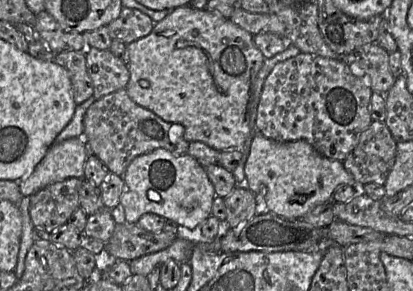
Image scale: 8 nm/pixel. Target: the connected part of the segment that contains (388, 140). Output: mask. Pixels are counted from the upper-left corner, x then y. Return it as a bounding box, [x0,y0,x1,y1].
[342,121,397,186]

